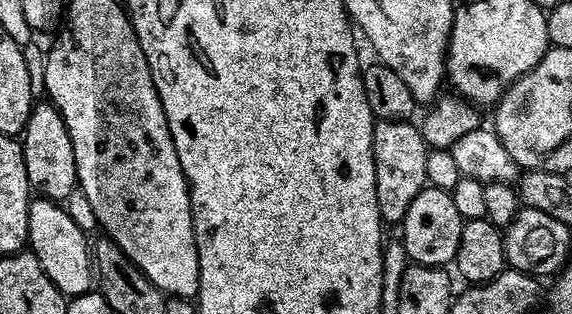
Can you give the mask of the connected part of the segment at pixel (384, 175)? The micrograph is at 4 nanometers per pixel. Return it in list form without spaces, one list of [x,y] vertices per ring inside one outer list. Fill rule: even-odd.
[[[376,120],[372,125],[374,174],[380,219],[385,225],[399,225],[414,198],[428,184],[426,158],[429,147],[425,144],[419,127],[406,120]]]

